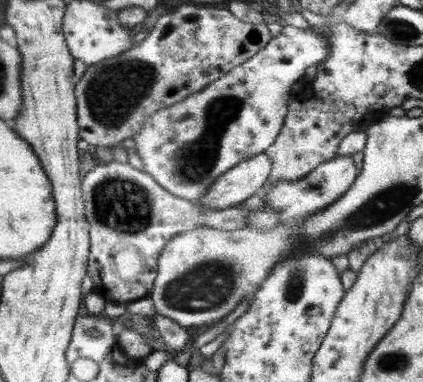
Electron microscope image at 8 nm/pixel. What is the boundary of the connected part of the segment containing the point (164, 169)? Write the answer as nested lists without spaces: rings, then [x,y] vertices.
[[[287,25],[253,58],[238,67],[233,67],[232,71],[208,83],[201,91],[148,115],[141,129],[132,137],[137,155],[144,165],[143,171],[152,175],[169,193],[190,202],[200,201],[220,175],[240,161],[263,153],[275,143],[288,112],[288,101],[293,92],[291,86],[304,75],[308,67],[317,66],[321,61],[325,61],[327,47],[328,39],[323,29],[303,30]]]

